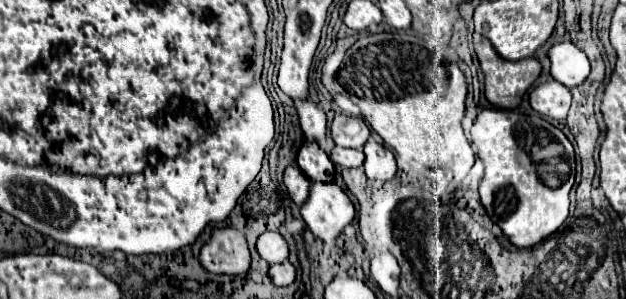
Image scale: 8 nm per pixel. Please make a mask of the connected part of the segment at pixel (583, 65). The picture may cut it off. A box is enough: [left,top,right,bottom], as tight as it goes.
[549,39,589,89]

